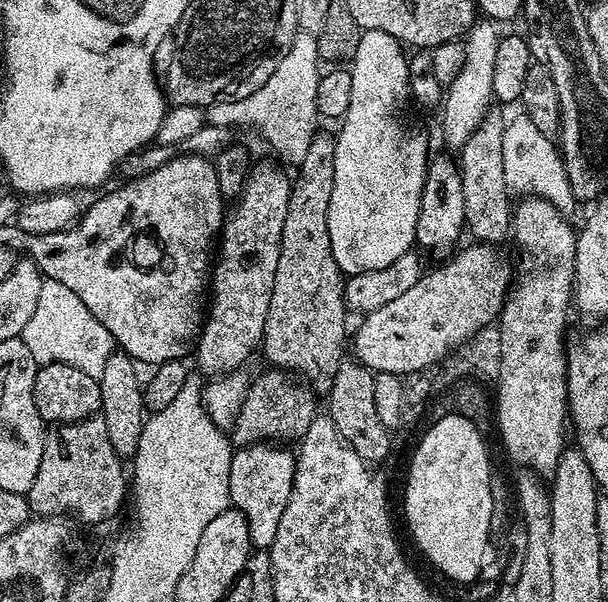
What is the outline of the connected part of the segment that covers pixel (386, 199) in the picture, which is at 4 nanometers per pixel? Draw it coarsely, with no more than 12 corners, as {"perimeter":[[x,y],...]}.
{"perimeter":[[363,31],[328,205],[346,277],[415,246],[425,133],[403,44]]}

